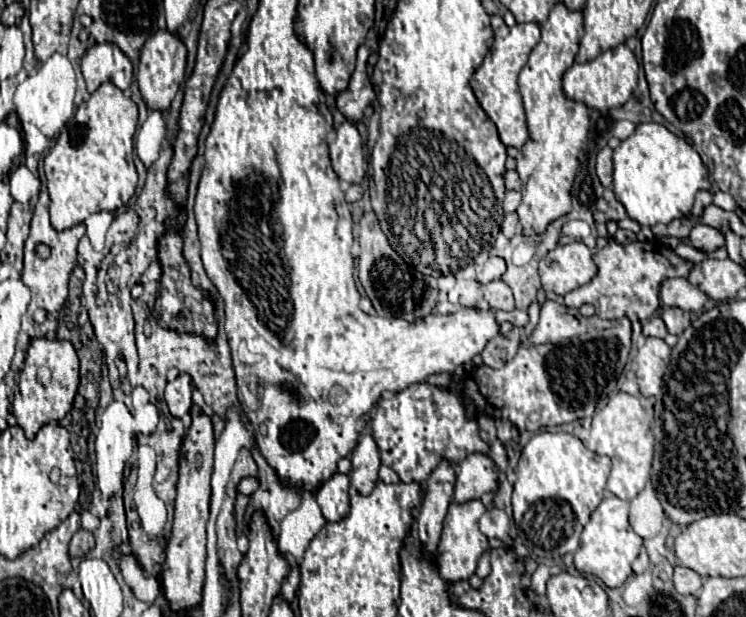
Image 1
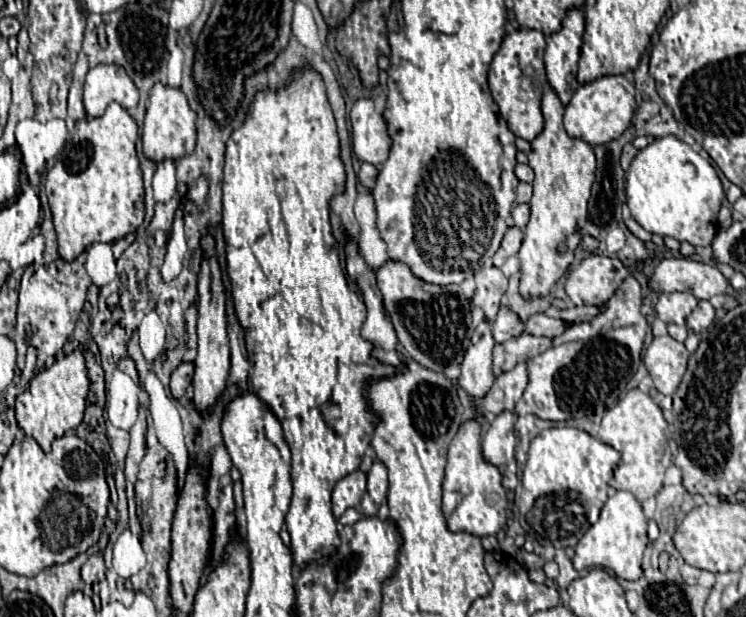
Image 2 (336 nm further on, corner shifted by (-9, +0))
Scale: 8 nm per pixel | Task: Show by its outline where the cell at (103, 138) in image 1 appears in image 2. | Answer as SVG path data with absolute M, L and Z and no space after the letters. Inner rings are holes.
M110 102L104 116L98 116L98 118L86 116L84 120L76 122L76 130L72 138L66 142L54 168L48 172L46 194L54 216L54 228L58 234L58 252L68 262L72 262L90 244L120 240L126 234L136 232L136 228L142 224L144 186L142 186L140 160L136 154L136 140L138 140L136 120L118 102Z

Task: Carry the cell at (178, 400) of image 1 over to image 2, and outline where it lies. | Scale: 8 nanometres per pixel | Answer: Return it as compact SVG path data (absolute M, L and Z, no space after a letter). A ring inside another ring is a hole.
M180 364L174 372L172 372L172 380L170 380L170 390L172 390L172 396L178 400L182 398L184 390L190 386L192 382L192 376L194 376L194 364Z

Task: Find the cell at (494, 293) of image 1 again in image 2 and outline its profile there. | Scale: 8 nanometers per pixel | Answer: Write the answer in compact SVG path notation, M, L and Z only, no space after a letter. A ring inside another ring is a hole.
M500 306L496 320L492 322L492 336L496 342L504 342L510 340L514 336L520 336L524 330L524 322L518 318L518 314L514 310L510 310L508 306Z

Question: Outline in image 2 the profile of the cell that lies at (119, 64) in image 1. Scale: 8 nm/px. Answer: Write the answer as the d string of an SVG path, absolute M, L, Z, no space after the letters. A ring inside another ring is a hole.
M98 64L86 76L84 108L90 116L102 116L110 102L132 110L138 104L138 88L122 66Z

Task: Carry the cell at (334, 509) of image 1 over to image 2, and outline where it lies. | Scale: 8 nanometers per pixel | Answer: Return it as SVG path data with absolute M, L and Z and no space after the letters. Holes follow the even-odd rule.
M356 470L356 472L344 476L332 492L334 516L340 518L348 508L358 508L364 490L366 490L366 474L362 470Z

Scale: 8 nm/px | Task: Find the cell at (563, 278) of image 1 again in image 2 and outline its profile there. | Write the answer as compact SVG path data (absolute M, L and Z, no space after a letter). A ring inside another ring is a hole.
M590 254L570 270L564 288L576 306L600 306L628 274L630 270L618 258Z

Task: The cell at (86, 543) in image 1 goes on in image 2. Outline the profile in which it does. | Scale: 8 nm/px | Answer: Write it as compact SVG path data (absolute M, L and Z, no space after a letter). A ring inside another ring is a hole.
M101 552L92 554L86 564L82 566L82 580L85 583L93 585L98 581L105 579L106 566Z

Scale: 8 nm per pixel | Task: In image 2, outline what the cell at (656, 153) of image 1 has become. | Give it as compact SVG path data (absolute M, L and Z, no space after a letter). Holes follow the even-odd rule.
M662 136L642 148L626 172L626 196L632 218L648 232L708 246L718 232L716 214L724 200L722 182L708 160L676 136Z

